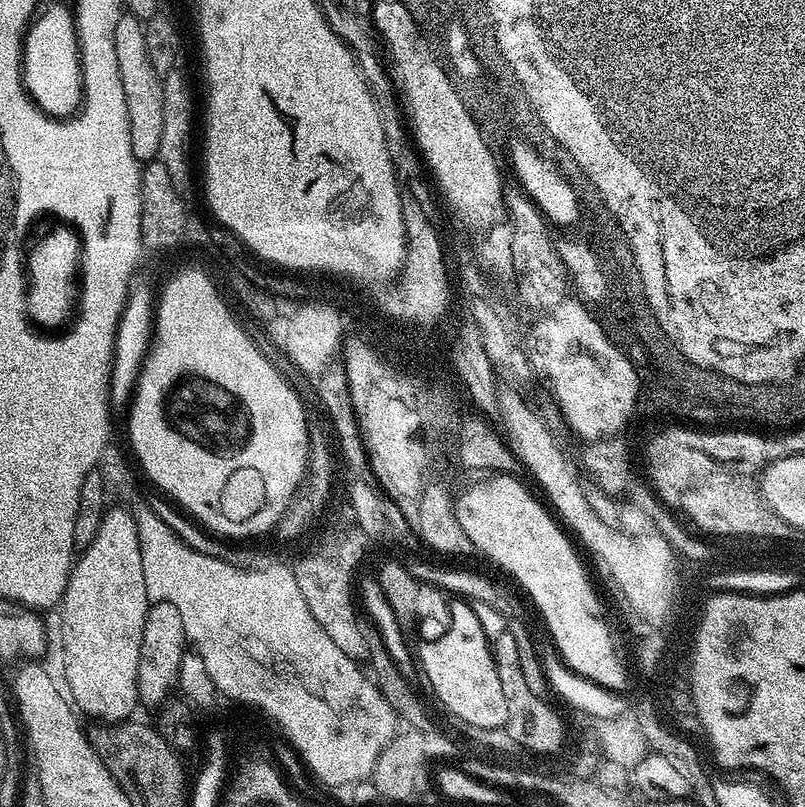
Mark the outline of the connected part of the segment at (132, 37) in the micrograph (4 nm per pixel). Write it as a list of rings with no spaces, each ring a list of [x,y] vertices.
[[[122,14],[114,26],[114,55],[118,57],[118,74],[122,78],[122,94],[126,94],[126,110],[130,122],[130,150],[141,162],[157,159],[162,146],[162,118],[164,117],[164,81],[150,62],[146,50],[145,21],[131,14]]]

